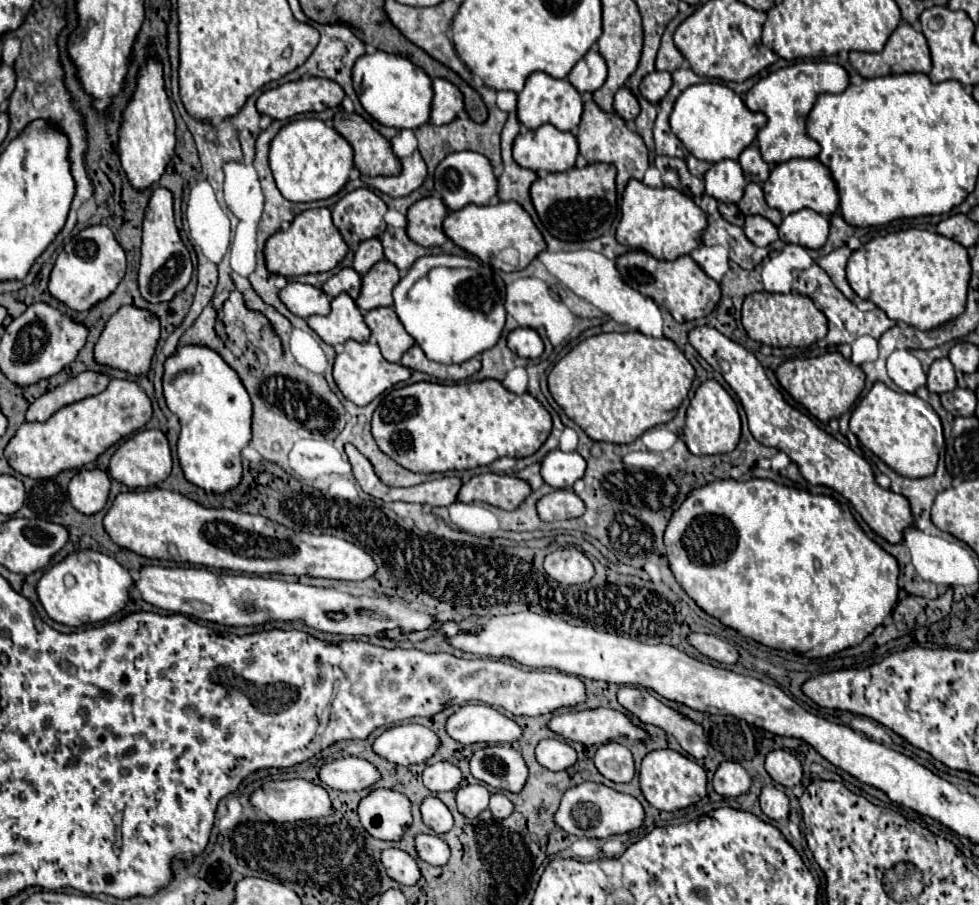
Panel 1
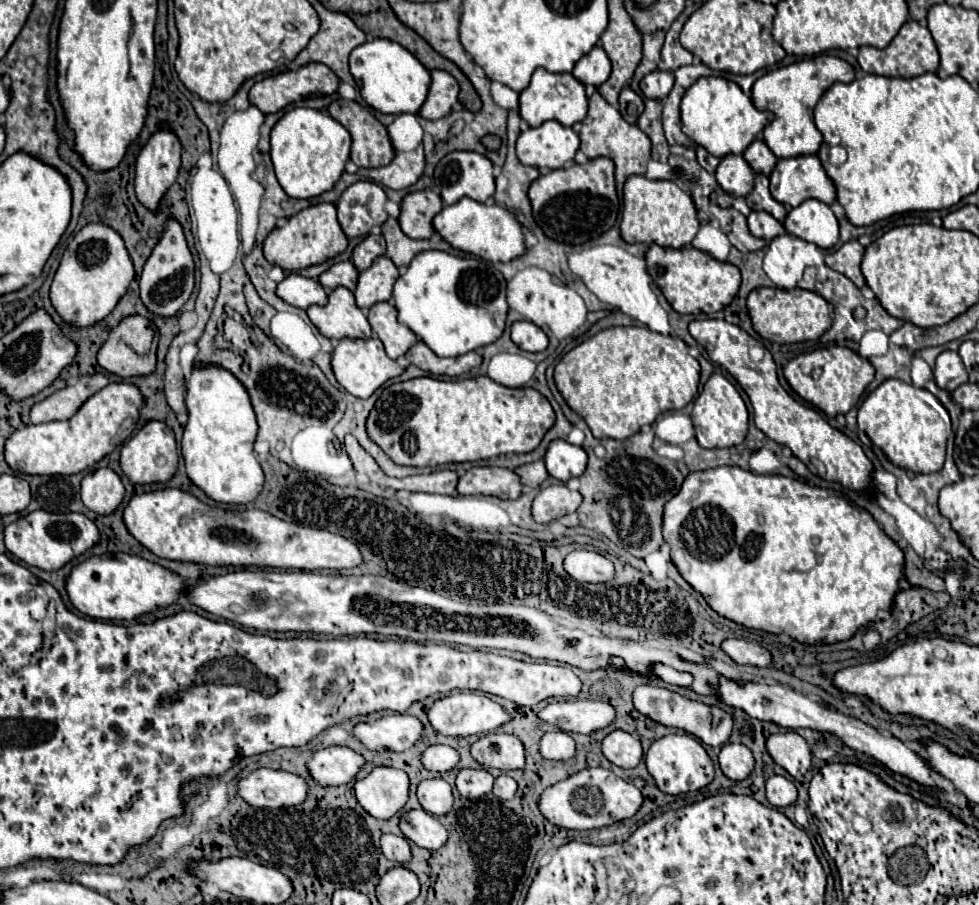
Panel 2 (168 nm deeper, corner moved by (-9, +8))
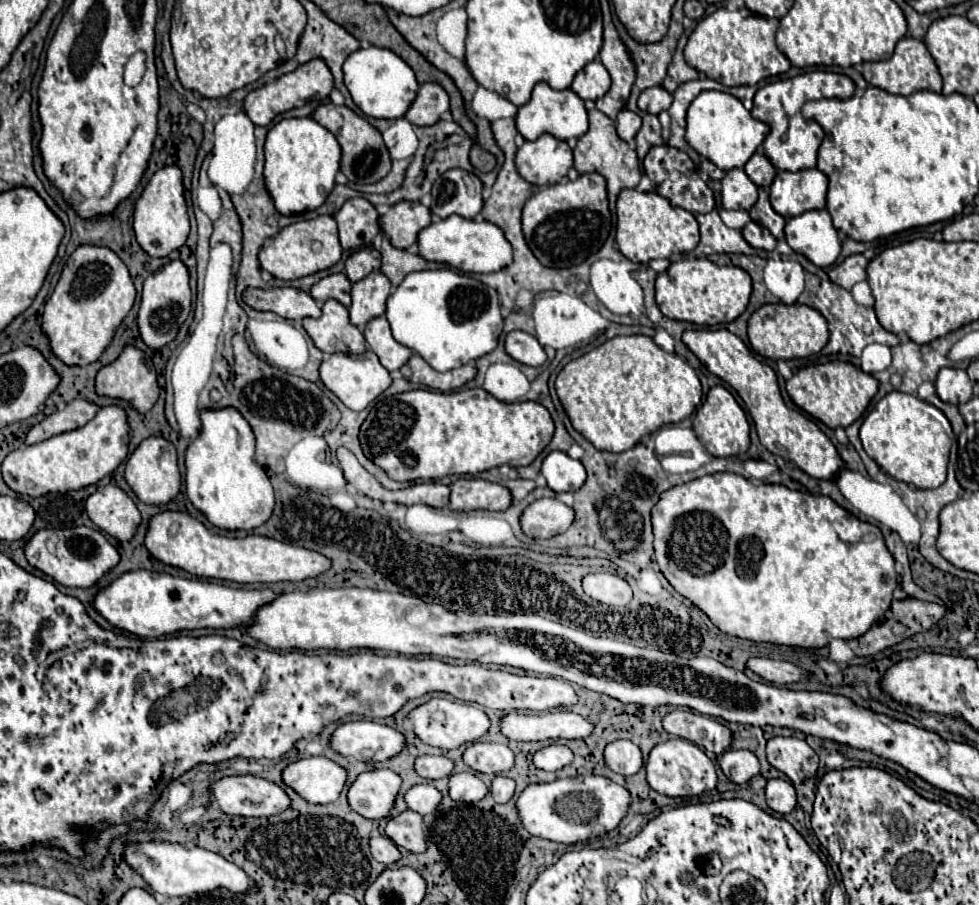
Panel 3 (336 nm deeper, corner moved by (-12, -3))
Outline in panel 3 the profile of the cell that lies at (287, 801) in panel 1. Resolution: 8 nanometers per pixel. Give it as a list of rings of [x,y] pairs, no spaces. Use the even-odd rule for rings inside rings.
[[[241,775],[213,783],[213,795],[223,813],[241,817],[271,817],[291,805],[289,795],[273,781]]]

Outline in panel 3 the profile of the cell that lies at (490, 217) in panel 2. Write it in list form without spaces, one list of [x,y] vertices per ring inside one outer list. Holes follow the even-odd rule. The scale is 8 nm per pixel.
[[[451,215],[447,219],[435,219],[419,233],[419,255],[427,261],[447,263],[465,273],[495,273],[513,263],[513,247],[505,239],[505,233],[495,223],[485,219],[465,219]]]

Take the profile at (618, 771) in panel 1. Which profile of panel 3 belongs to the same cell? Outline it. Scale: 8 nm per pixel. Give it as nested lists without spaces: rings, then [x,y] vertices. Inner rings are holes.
[[[627,739],[613,741],[605,747],[605,763],[619,775],[635,775],[643,767],[641,749]]]

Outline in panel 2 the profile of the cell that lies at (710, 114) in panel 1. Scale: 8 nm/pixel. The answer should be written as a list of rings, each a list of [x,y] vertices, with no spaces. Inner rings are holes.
[[[720,76],[698,78],[682,96],[680,112],[682,132],[718,158],[728,154],[742,154],[750,146],[750,142],[764,130],[764,126],[774,120],[774,114],[758,110],[738,84]]]

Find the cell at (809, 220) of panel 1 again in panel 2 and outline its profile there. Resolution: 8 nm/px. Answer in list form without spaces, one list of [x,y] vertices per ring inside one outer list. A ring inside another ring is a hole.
[[[804,200],[792,208],[784,220],[788,234],[816,244],[818,248],[832,248],[838,242],[838,220],[828,204],[820,200]]]

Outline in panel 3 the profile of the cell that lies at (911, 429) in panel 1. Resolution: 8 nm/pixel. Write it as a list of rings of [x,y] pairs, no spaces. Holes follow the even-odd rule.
[[[901,391],[887,393],[865,417],[859,429],[863,449],[893,479],[919,489],[933,489],[945,481],[955,435],[944,413],[929,403]]]

